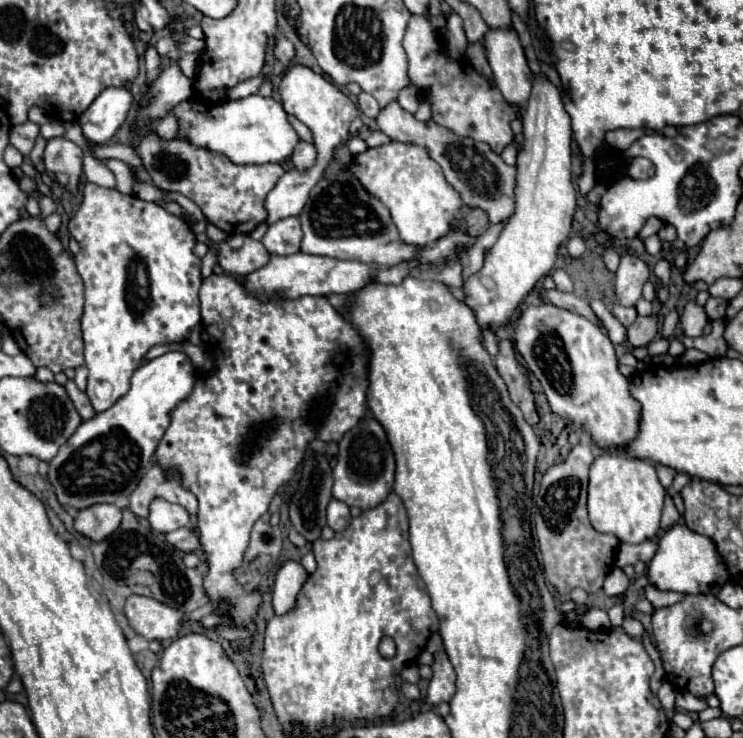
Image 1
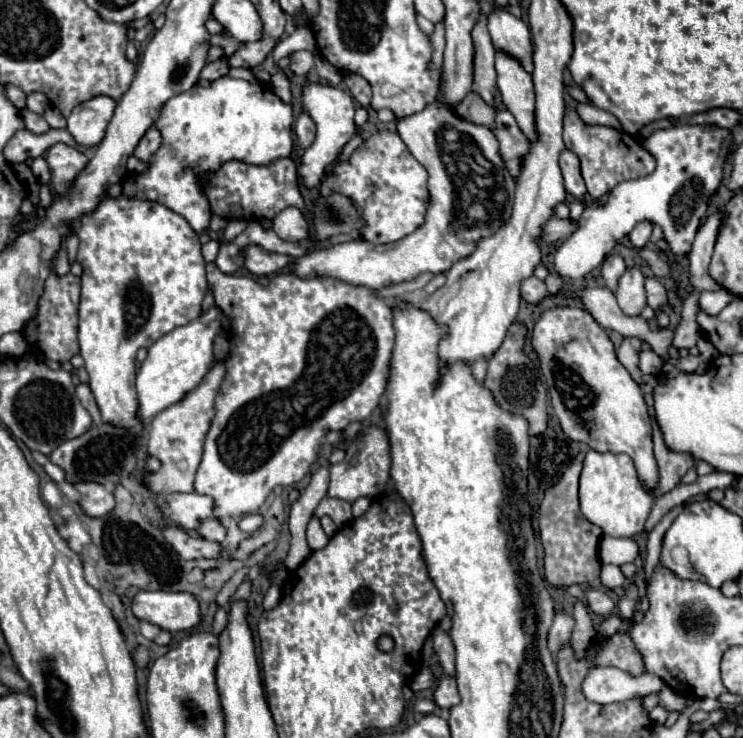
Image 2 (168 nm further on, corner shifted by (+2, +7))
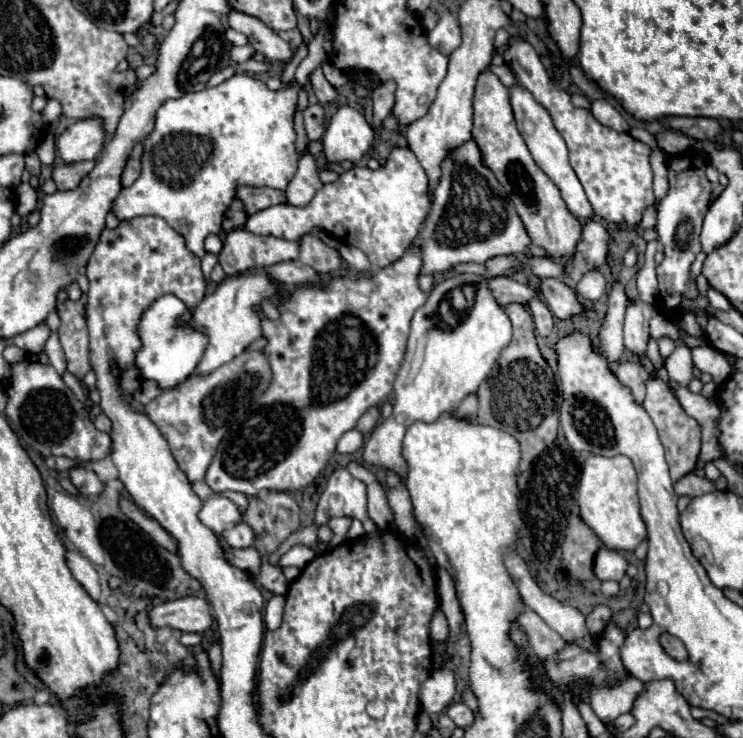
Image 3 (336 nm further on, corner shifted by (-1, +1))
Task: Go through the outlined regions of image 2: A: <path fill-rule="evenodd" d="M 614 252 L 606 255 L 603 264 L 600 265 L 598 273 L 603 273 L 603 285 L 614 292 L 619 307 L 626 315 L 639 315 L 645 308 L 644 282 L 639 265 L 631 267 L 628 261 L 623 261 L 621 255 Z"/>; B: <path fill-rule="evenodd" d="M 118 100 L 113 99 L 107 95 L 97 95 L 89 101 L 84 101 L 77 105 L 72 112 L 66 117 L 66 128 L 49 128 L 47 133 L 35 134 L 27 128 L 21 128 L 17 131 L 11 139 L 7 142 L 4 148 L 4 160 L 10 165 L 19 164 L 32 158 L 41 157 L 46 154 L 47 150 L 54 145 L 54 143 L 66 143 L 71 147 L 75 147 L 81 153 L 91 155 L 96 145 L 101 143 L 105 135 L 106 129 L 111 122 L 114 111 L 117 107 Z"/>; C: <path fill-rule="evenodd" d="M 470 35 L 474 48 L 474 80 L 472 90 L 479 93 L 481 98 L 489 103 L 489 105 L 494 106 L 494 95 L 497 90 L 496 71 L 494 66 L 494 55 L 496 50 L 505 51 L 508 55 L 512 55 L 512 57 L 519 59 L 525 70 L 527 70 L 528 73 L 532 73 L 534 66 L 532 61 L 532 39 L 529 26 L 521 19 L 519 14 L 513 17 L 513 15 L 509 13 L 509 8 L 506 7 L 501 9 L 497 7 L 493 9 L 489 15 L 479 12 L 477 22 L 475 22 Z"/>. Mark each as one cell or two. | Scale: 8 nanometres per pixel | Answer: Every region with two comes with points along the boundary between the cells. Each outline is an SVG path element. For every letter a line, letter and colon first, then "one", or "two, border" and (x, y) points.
A: two, border (628, 264), (617, 279), (614, 292)
B: two, border (66, 128), (78, 142), (92, 149)
C: two, border (488, 15), (486, 17), (486, 27), (495, 50)

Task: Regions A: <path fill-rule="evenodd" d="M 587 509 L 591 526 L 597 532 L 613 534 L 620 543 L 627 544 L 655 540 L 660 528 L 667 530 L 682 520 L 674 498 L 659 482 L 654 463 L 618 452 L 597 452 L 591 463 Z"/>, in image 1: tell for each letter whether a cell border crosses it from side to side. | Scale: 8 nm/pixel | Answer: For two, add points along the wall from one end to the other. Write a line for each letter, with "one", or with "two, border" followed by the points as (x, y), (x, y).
A: two, border (666, 493), (663, 498), (659, 520), (660, 527)

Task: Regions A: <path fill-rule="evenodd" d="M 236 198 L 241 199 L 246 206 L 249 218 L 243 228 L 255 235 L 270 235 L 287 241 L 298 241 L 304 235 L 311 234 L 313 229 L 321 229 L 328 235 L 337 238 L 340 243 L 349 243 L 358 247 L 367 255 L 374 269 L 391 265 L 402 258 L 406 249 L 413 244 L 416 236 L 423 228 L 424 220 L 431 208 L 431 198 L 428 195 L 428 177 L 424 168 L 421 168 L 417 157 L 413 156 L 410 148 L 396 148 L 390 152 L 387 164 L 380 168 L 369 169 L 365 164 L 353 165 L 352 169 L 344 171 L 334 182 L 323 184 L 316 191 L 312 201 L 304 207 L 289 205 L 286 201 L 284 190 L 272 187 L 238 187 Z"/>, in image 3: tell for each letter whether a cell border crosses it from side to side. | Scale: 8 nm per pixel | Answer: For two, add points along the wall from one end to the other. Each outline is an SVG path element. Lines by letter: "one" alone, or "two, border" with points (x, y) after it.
A: two, border (287, 202), (272, 204), (249, 216)

